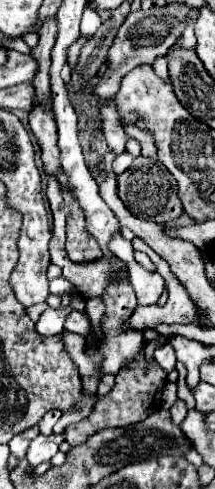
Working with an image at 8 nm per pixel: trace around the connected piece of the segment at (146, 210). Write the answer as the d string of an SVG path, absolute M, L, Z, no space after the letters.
M137 157L133 165L117 177L119 183L119 199L125 203L125 207L139 219L147 219L159 225L167 225L171 221L177 221L183 213L183 205L177 195L177 183L173 175L155 159Z

